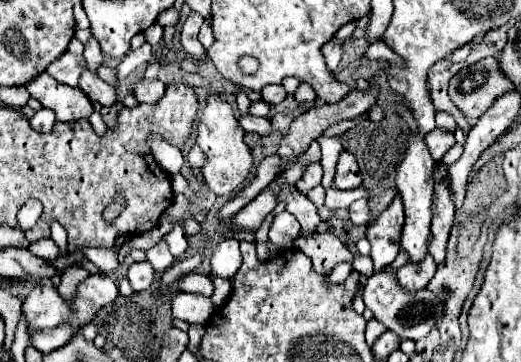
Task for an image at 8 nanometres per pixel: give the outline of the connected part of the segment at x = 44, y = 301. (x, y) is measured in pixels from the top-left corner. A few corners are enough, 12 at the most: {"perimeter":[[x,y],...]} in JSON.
{"perimeter":[[89,275],[73,301],[37,285],[23,303],[31,329],[85,327],[117,299],[109,275]]}

